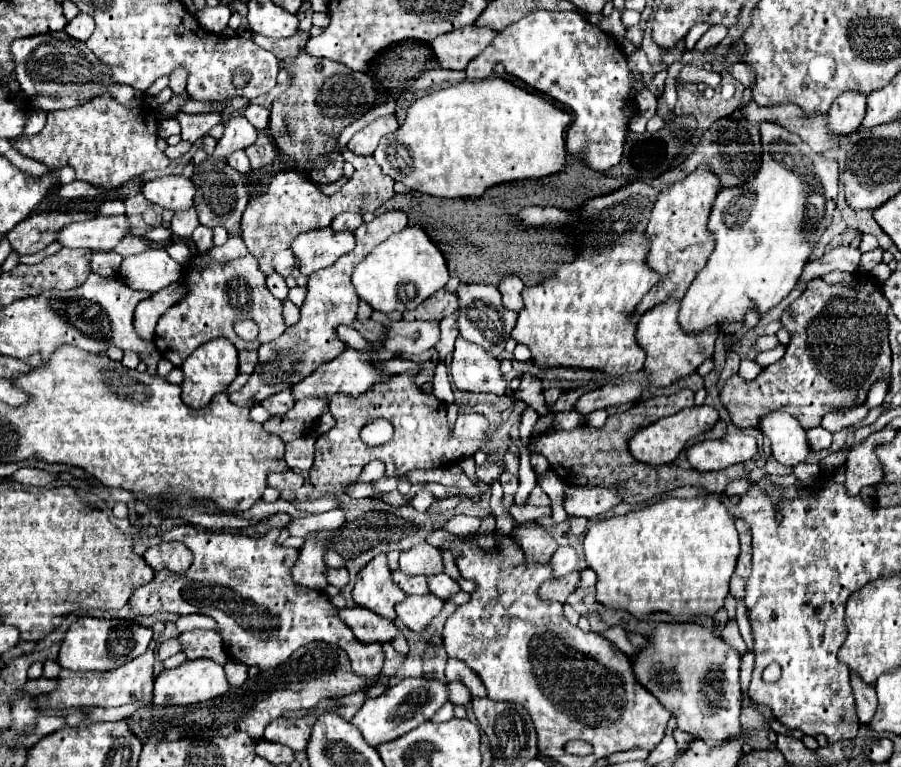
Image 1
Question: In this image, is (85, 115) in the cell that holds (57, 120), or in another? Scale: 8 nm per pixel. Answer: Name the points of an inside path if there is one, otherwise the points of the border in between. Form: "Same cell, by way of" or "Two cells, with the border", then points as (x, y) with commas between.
Same cell, by way of (71, 115)

